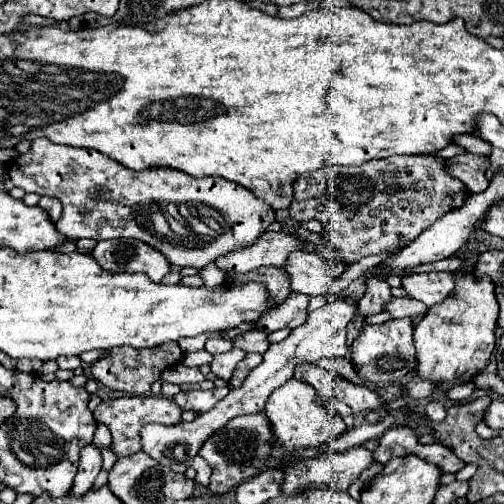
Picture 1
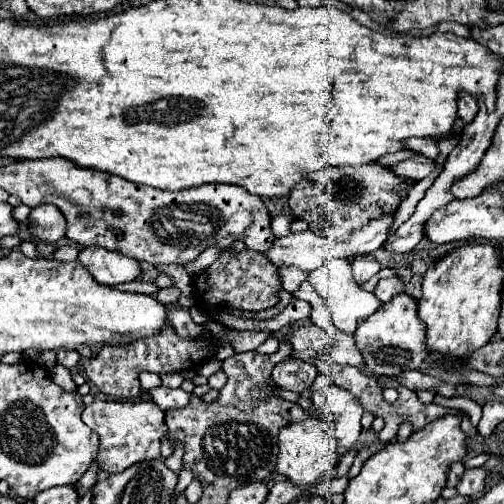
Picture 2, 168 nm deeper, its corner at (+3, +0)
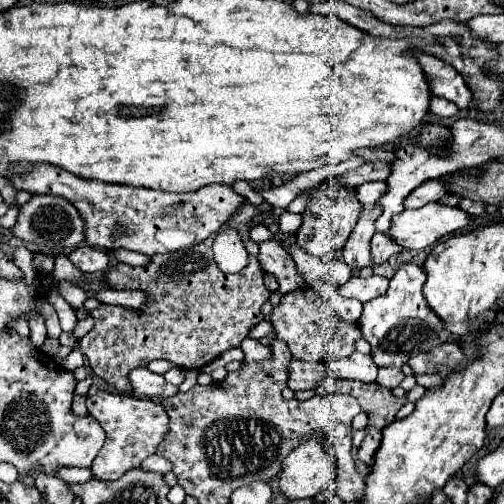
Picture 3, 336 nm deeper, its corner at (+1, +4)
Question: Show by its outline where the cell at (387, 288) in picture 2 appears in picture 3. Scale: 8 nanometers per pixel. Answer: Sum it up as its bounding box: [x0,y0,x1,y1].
[339,275,389,303]

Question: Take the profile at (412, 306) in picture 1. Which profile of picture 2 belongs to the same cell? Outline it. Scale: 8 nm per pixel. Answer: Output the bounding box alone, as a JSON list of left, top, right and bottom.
[307,259,383,333]

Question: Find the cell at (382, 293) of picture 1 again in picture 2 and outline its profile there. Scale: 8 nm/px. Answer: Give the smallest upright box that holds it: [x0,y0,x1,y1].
[353,255,381,283]

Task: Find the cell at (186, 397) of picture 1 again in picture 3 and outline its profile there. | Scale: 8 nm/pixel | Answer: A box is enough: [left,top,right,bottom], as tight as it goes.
[129,367,179,397]

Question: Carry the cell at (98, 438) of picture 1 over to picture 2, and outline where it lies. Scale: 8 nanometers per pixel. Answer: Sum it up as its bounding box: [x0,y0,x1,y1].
[77,461,99,495]

